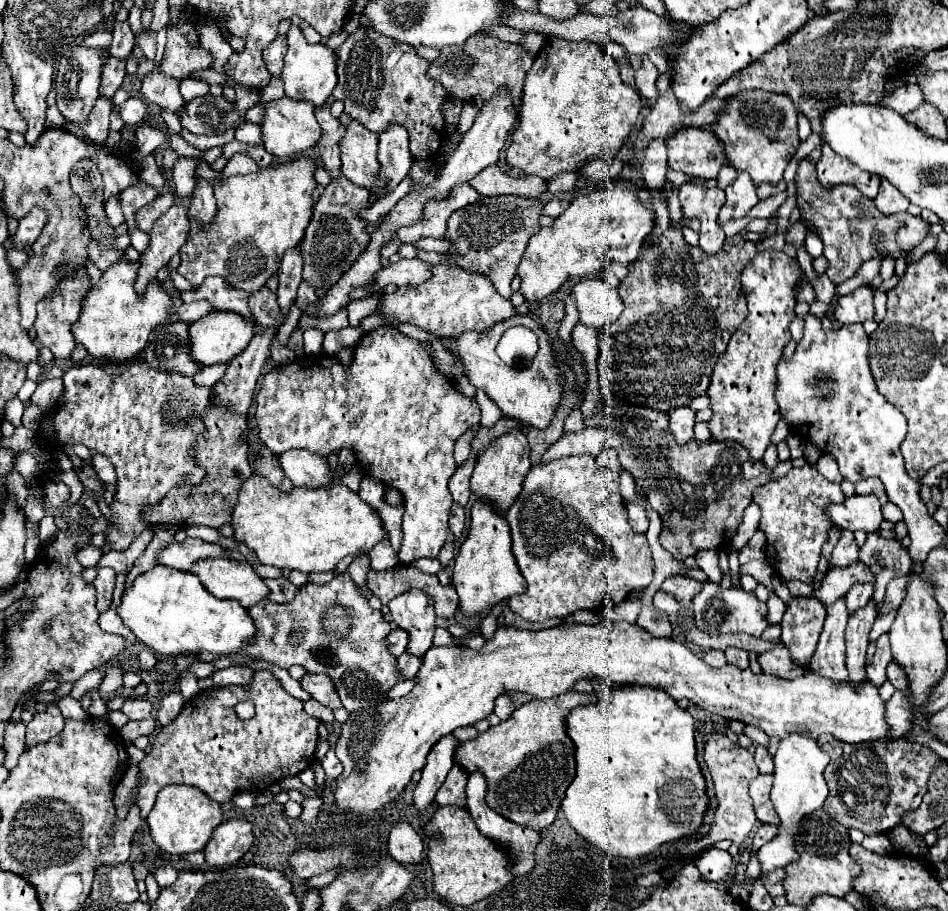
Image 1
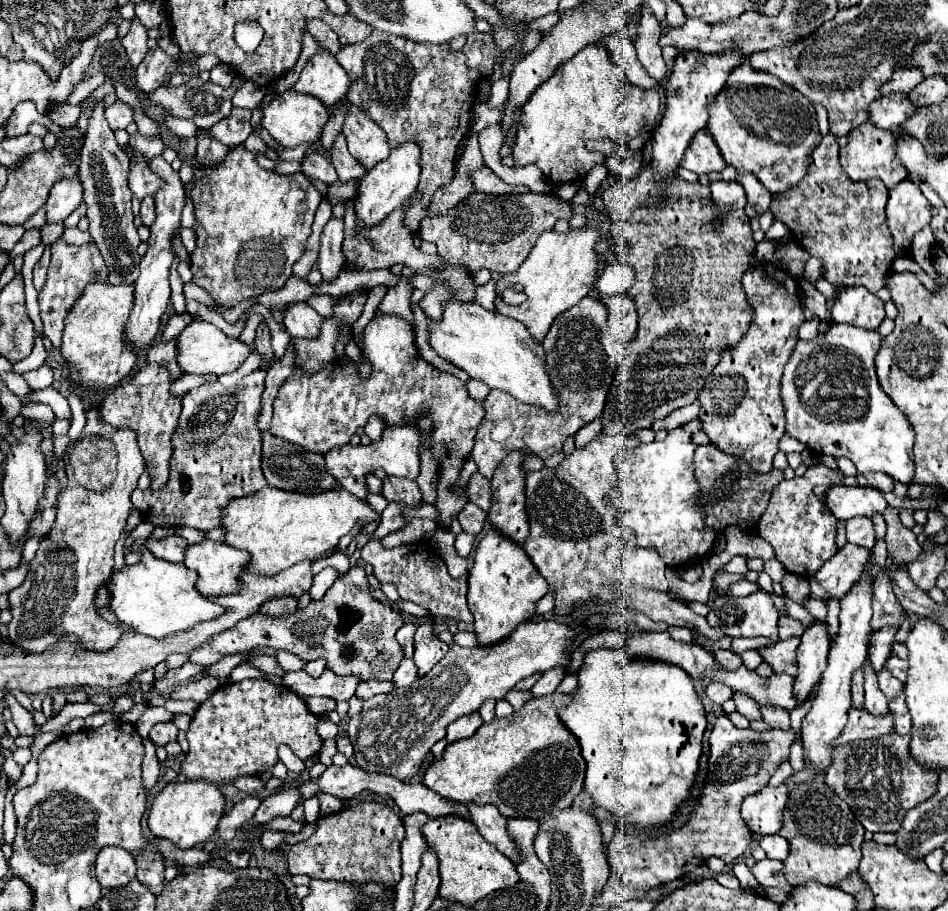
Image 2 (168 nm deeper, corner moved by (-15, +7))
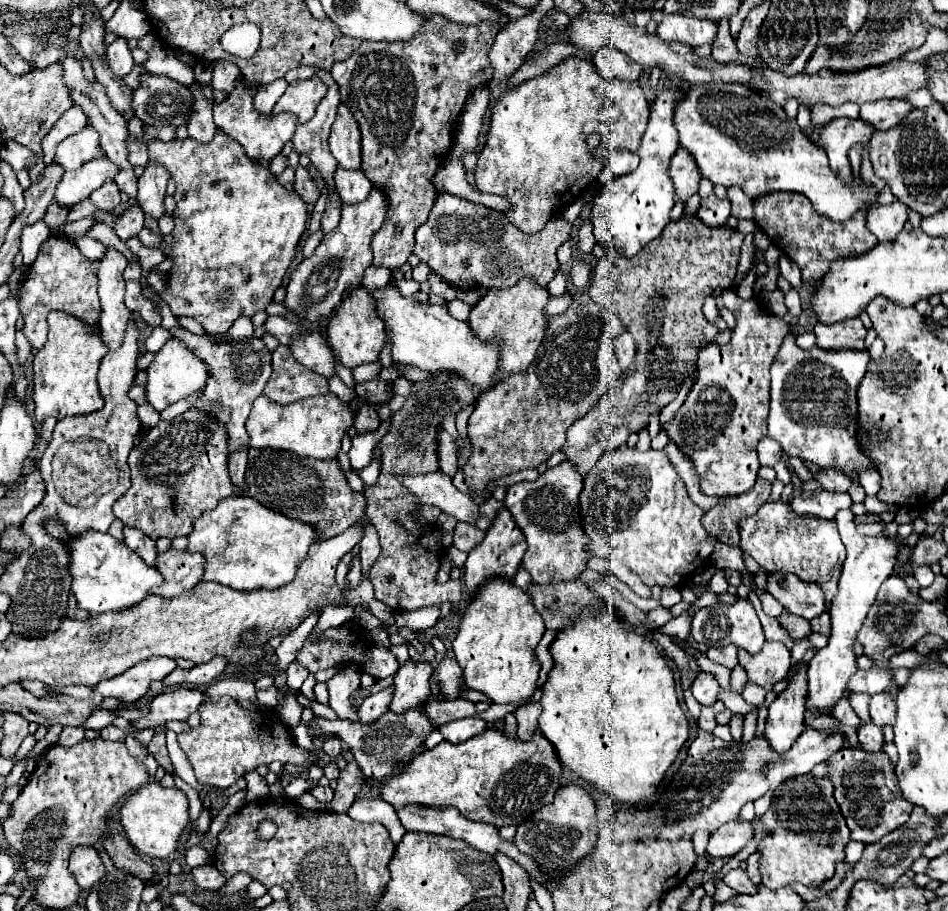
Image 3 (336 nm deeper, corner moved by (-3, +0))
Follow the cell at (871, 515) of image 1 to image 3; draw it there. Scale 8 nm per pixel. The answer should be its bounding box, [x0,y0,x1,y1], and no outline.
[791,490,853,520]

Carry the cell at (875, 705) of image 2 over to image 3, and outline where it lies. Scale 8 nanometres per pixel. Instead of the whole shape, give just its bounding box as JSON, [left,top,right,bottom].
[857,720,883,752]

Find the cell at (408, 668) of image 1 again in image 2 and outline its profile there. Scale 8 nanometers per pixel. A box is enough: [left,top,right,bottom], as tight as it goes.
[393,659,417,687]

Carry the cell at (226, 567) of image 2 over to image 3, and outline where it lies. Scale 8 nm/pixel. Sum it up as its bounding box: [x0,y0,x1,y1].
[153,550,205,596]

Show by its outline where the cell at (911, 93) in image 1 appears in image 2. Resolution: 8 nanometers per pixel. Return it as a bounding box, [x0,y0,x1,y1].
[869,93,917,131]

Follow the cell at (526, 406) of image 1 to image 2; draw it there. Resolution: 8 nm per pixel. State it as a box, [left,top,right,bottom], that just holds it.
[427,301,557,411]

